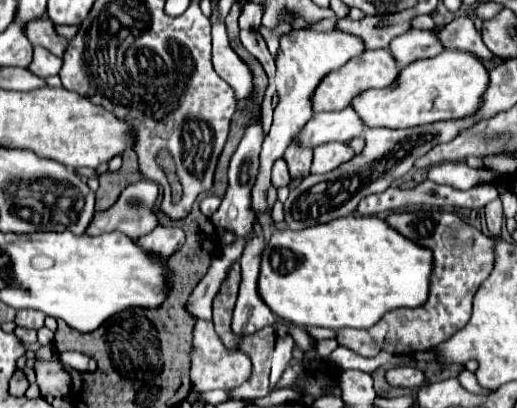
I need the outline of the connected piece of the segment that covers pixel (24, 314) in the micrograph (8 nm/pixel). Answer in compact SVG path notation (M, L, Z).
M22 309L16 313L16 325L28 329L40 329L44 327L45 317L42 311Z

